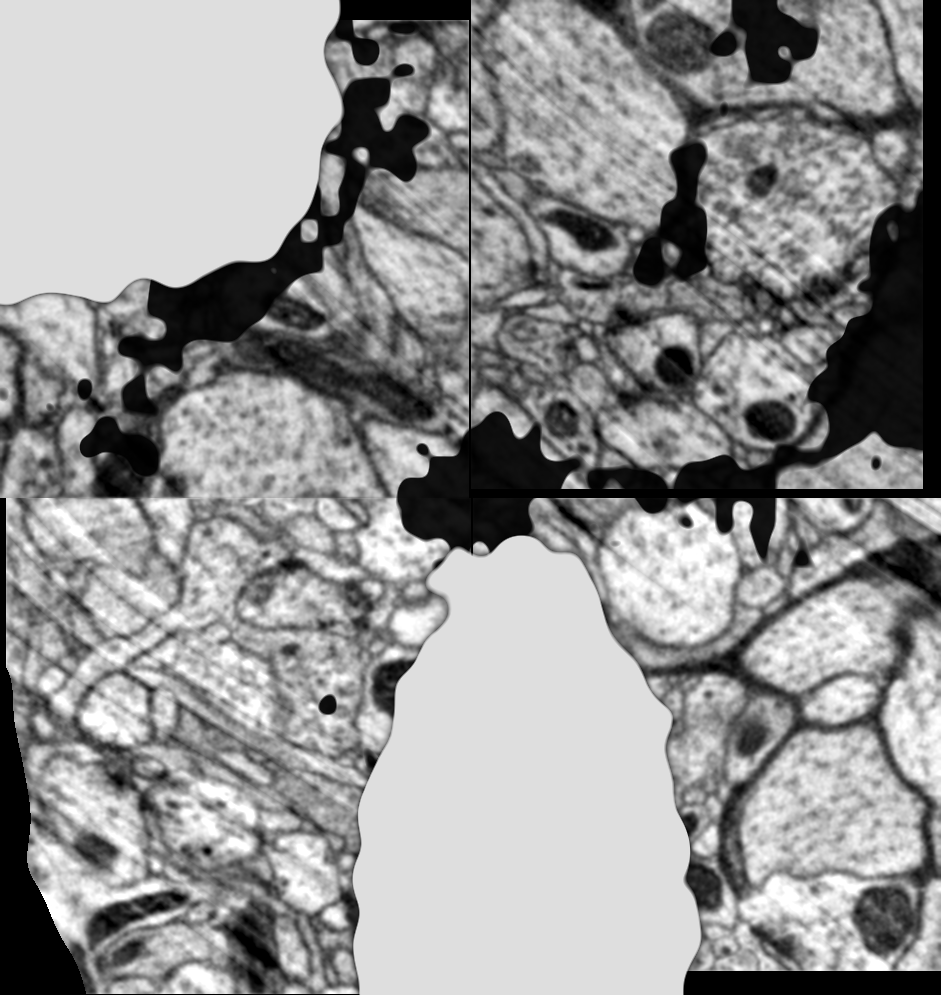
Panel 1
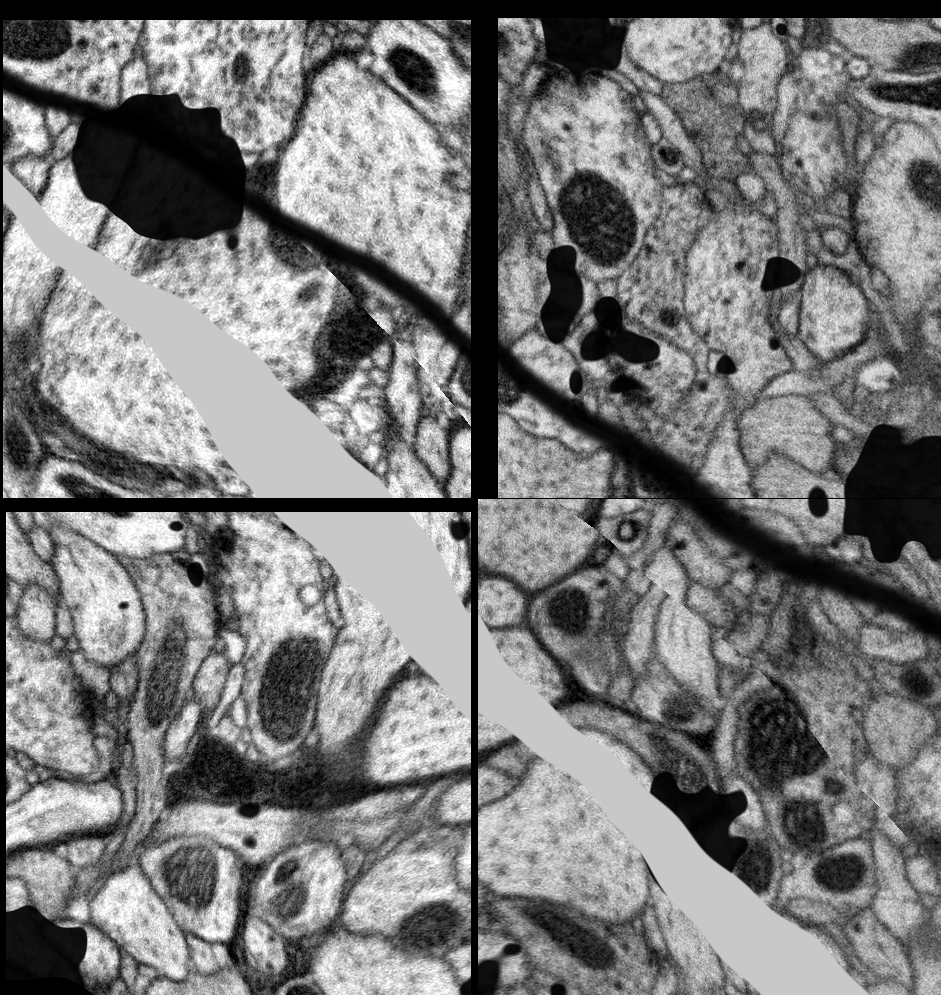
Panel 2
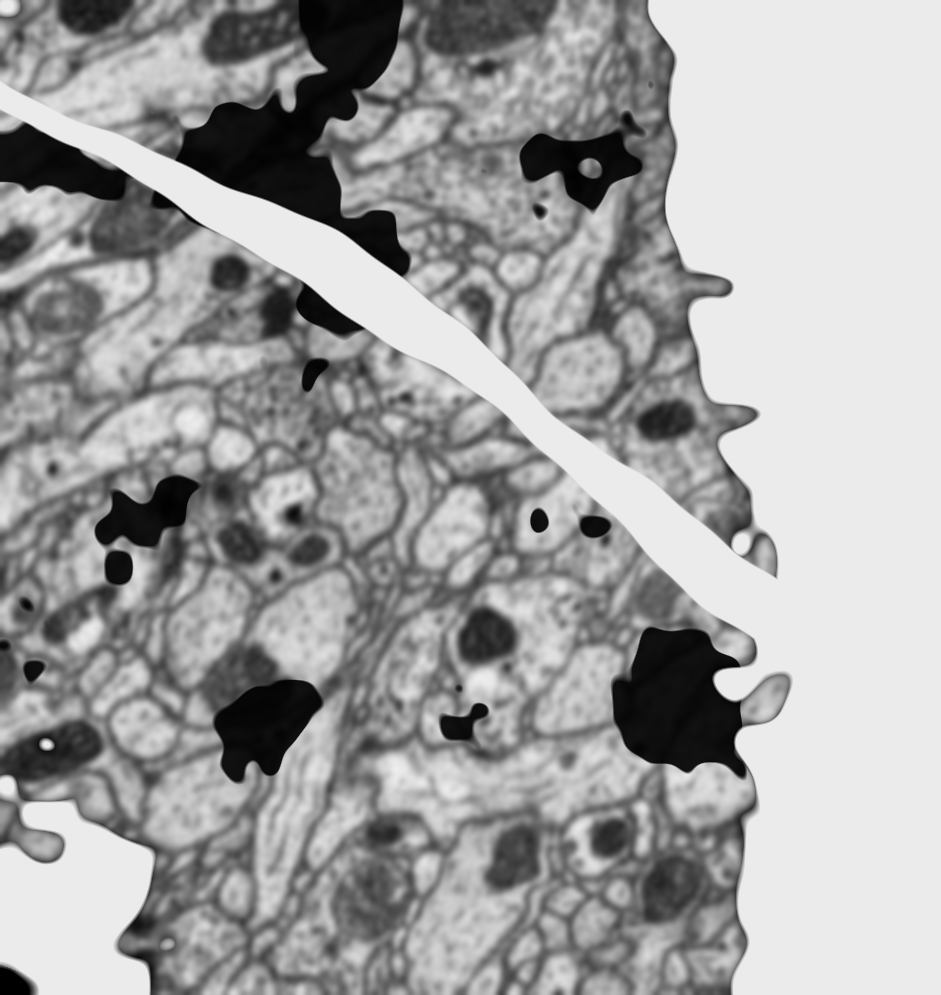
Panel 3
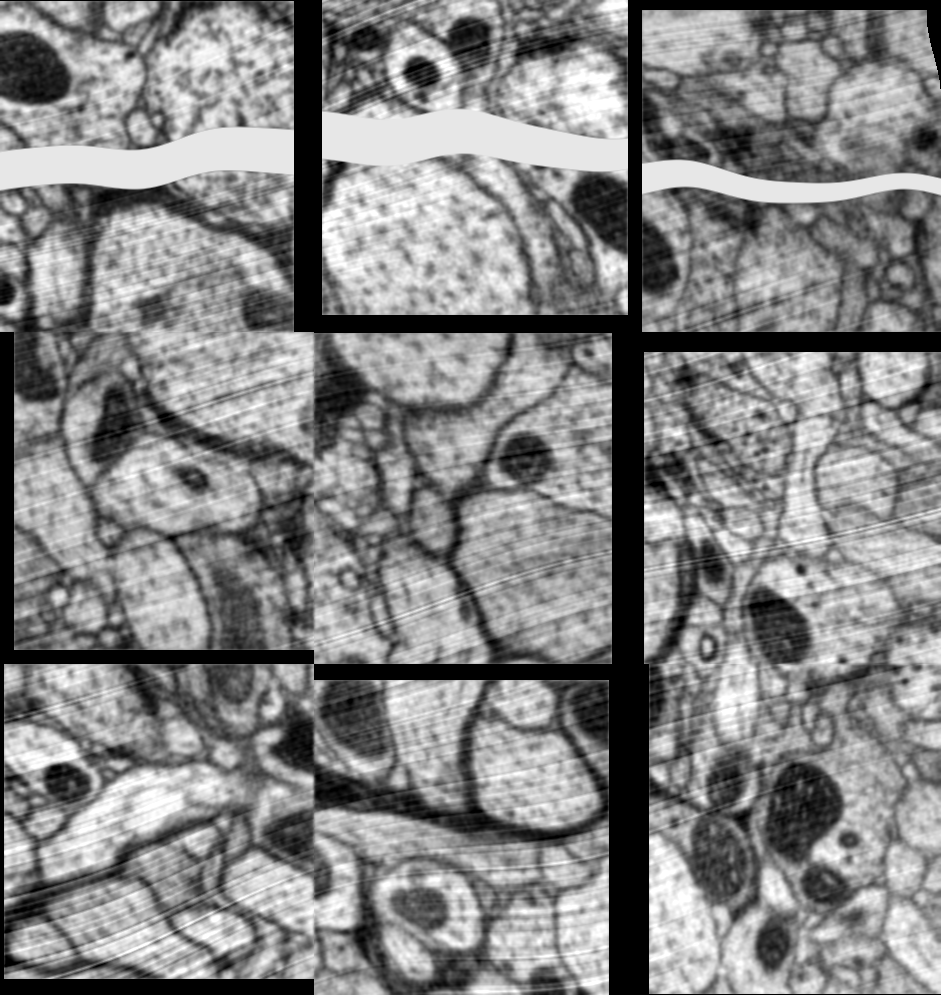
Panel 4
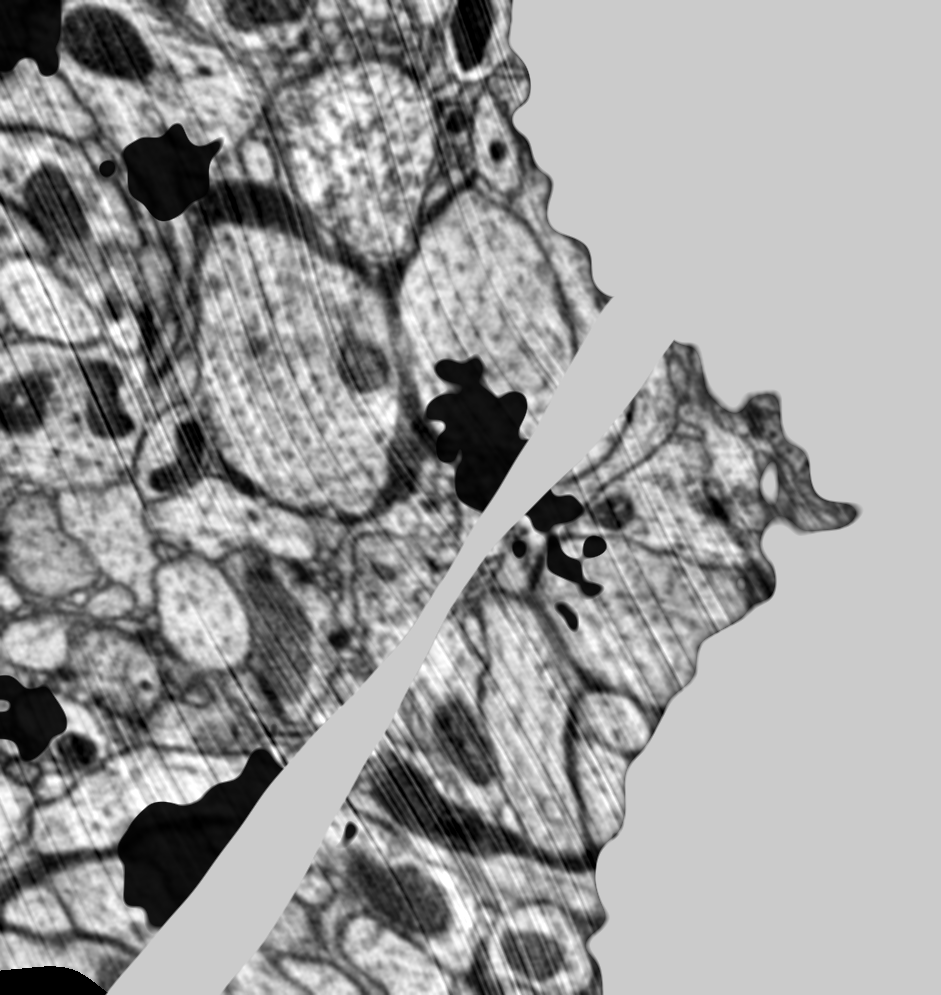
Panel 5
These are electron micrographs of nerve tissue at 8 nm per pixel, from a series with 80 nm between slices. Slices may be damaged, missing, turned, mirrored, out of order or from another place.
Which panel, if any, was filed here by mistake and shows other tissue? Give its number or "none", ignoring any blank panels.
3

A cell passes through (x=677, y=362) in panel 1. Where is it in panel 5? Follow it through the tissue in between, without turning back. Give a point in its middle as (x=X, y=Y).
(x=479, y=29)

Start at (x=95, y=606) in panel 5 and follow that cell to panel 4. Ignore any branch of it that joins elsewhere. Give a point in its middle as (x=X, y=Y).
(x=87, y=612)

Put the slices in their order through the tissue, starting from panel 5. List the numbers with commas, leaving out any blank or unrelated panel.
5, 4, 2, 1

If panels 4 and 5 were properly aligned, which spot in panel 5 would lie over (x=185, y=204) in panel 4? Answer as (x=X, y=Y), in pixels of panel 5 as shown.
(x=301, y=222)

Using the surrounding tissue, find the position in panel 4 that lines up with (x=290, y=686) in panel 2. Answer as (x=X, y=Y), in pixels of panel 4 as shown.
(x=353, y=706)

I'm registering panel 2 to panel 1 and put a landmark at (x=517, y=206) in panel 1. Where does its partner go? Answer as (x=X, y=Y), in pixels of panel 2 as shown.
(x=517, y=149)

